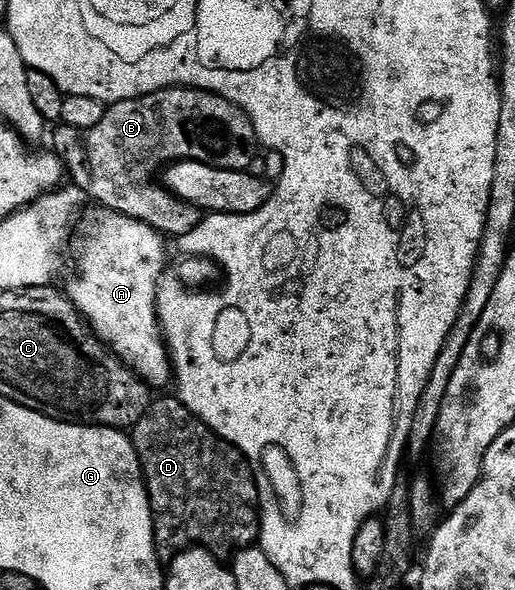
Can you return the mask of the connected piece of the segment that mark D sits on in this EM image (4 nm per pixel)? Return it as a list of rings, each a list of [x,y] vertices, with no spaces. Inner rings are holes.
[[[171,396],[171,398],[156,397],[152,401],[151,406],[145,412],[145,416],[141,416],[141,420],[133,428],[133,441],[139,463],[143,469],[143,482],[147,486],[147,495],[151,501],[151,519],[155,525],[155,550],[158,552],[160,559],[170,560],[176,554],[190,548],[208,550],[210,554],[216,556],[224,556],[223,554],[231,556],[238,550],[256,545],[259,536],[259,489],[255,483],[255,470],[252,463],[243,457],[243,453],[236,446],[232,446],[224,438],[216,436],[196,414],[189,412],[189,408],[185,408],[185,404],[175,396]]]

